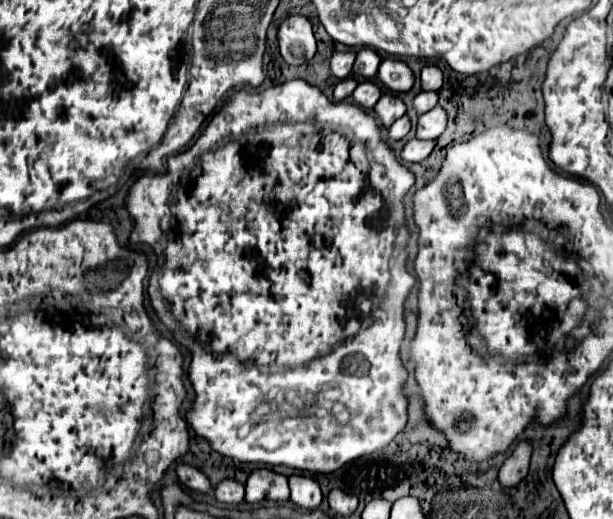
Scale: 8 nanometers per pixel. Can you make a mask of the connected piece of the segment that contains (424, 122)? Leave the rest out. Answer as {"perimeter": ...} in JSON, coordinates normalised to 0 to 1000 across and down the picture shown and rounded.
{"perimeter":[[[711,204],[708,212],[688,220],[682,227],[682,250],[679,250],[679,266],[688,270],[711,270],[718,266],[718,258],[728,250],[728,235],[731,235],[731,220],[724,208]]]}

